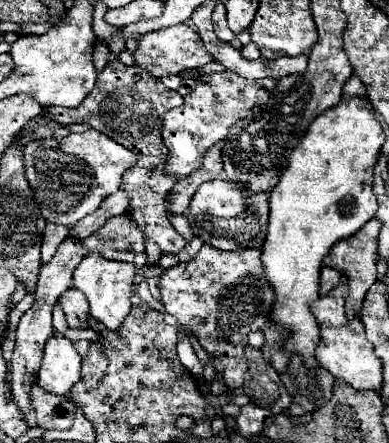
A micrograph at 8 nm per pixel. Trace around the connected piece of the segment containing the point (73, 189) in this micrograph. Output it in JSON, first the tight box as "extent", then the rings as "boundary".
{"extent":[23,128,135,228],"boundary":[[[93,128],[79,134],[71,132],[63,138],[31,140],[23,150],[25,178],[35,192],[41,216],[47,222],[63,224],[67,228],[95,212],[107,196],[115,194],[121,186],[123,172],[135,166],[135,160],[131,150]]]}

